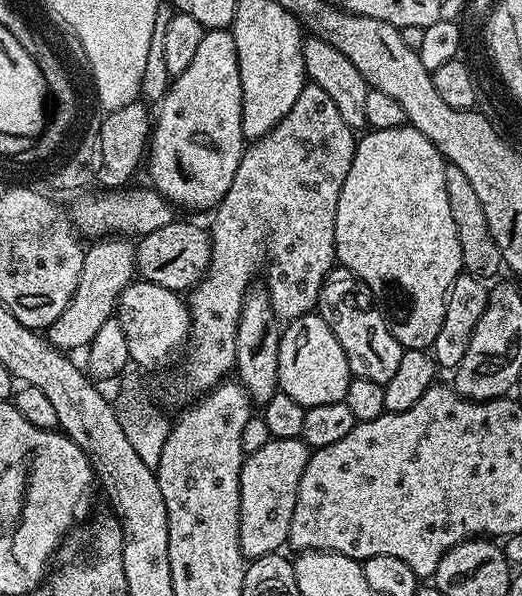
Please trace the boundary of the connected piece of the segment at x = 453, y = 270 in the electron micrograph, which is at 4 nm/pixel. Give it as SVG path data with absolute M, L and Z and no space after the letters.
M409 125L371 130L355 143L353 164L349 164L349 176L345 176L337 200L338 265L355 273L372 295L383 294L382 305L389 311L391 331L404 350L430 351L434 347L441 320L445 320L447 294L457 276L464 273L461 240L457 240L457 224L453 224L449 195L445 192L447 165L443 153Z

